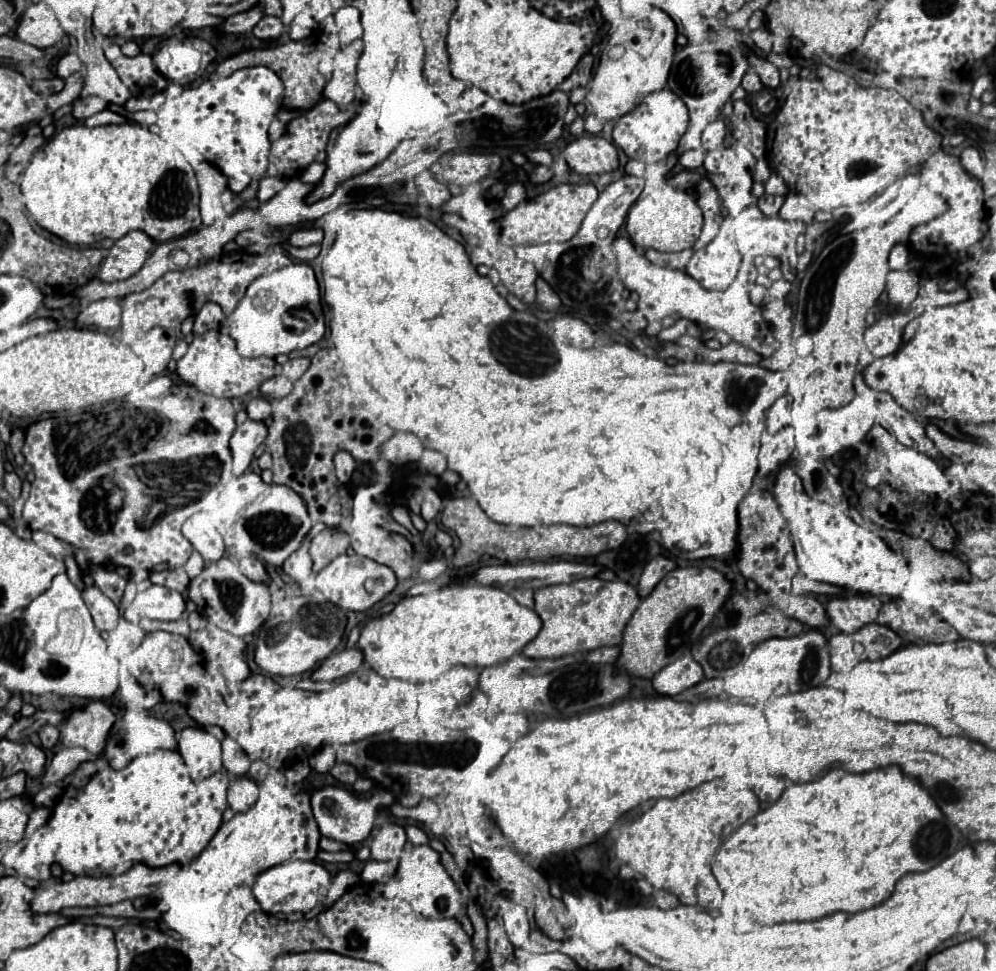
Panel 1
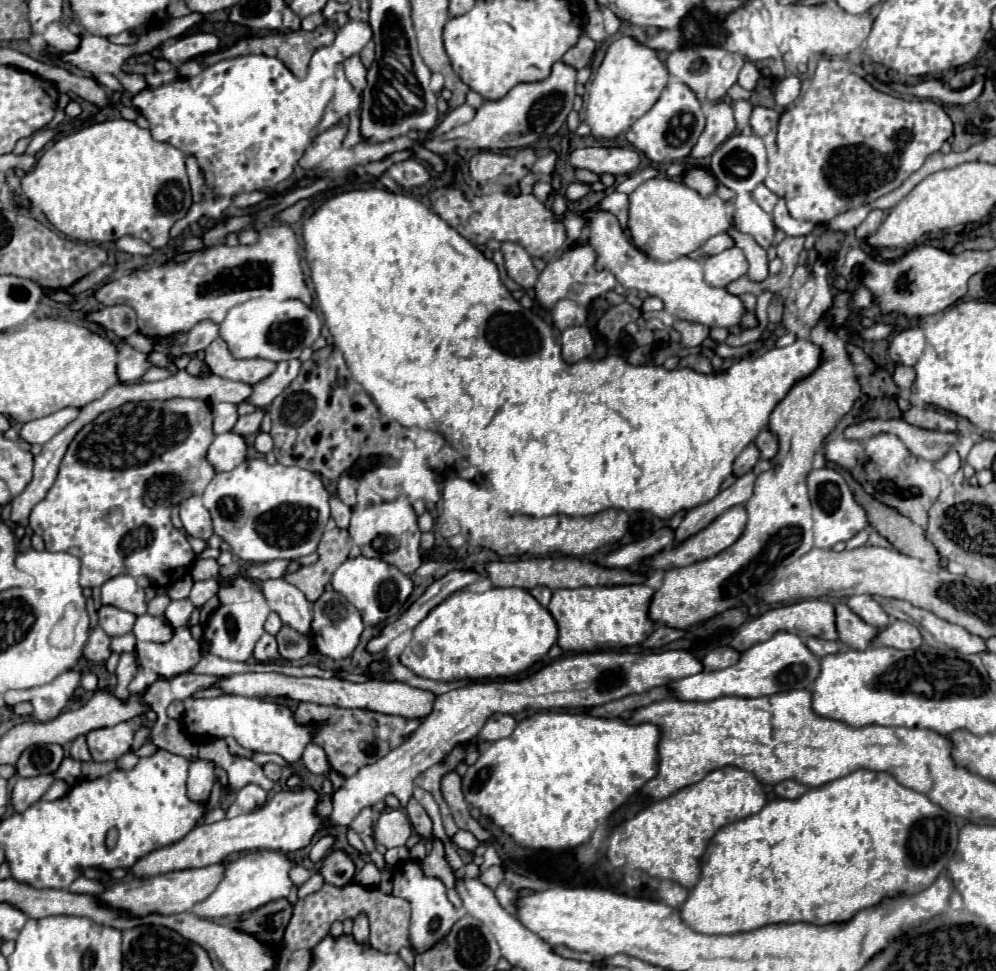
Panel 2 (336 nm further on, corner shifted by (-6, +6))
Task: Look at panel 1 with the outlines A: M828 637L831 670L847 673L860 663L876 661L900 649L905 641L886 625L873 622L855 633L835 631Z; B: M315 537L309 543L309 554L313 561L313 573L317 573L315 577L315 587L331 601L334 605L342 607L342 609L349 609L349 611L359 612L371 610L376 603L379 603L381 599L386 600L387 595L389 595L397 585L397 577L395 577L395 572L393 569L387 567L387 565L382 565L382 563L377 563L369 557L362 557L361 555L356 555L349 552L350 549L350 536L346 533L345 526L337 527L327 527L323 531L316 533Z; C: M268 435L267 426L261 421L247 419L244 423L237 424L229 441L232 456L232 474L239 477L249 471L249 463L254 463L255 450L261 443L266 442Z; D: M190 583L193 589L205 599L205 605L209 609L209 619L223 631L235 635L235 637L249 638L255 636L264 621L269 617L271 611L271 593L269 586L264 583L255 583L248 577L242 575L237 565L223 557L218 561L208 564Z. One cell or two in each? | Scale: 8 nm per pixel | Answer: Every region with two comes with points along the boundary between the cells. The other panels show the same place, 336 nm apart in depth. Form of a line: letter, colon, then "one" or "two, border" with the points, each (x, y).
A: one
B: two, border (349, 552), (339, 554), (317, 573)
C: one
D: one

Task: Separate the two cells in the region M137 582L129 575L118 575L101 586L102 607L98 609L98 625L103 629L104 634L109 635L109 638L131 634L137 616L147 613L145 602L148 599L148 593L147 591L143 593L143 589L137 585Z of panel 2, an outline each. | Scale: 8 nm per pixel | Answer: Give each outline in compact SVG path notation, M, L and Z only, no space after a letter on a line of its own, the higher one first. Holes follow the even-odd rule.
M118 575L106 581L100 588L102 606L117 607L136 616L147 613L148 593L143 593L137 582L129 575Z
M102 606L98 609L98 616L98 625L109 638L131 634L137 619L133 613L112 606Z

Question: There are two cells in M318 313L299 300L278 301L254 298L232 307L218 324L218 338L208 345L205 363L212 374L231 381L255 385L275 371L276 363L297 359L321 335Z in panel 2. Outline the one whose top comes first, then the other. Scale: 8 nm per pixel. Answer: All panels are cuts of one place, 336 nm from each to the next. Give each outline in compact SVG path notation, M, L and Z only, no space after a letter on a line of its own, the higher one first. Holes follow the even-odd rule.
M254 298L227 312L223 322L218 324L218 338L235 359L266 359L280 363L297 359L305 347L311 347L321 335L321 325L318 313L299 300Z
M215 338L205 352L205 363L212 374L231 381L255 385L275 371L276 363L266 359L235 359L221 338Z

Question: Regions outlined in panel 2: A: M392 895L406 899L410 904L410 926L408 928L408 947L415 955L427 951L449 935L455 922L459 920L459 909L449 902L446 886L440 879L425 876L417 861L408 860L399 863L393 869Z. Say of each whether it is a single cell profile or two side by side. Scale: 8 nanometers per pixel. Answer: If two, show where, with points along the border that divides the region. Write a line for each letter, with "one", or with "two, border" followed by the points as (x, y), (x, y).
A: one

